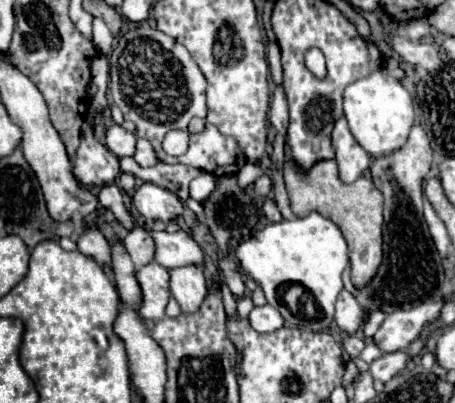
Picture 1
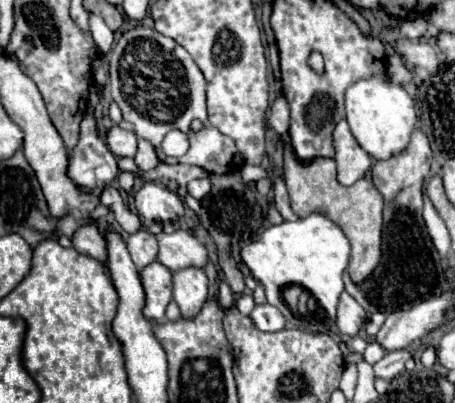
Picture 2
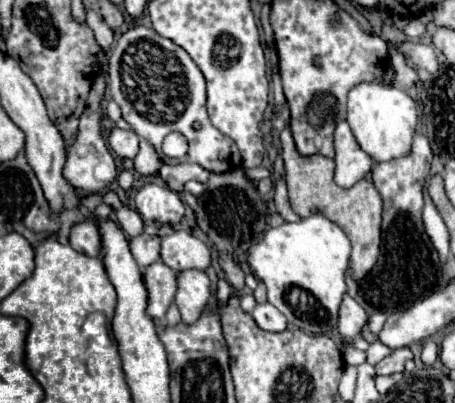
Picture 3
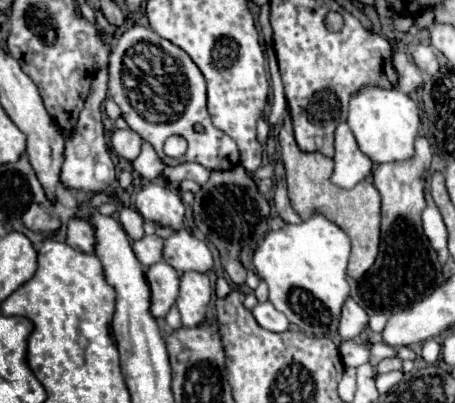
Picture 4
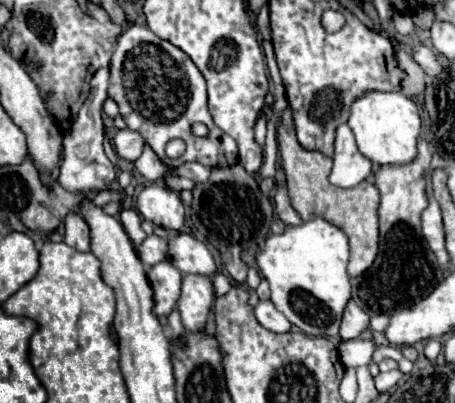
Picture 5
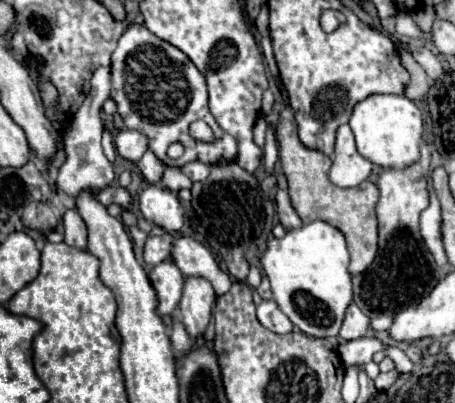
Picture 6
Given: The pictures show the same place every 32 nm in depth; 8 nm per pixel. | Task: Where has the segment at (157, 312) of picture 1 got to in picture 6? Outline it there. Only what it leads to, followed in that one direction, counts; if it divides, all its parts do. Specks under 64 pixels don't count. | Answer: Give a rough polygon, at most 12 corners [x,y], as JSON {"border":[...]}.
{"border":[[172,260],[148,272],[156,312],[172,314],[182,296],[182,272]]}

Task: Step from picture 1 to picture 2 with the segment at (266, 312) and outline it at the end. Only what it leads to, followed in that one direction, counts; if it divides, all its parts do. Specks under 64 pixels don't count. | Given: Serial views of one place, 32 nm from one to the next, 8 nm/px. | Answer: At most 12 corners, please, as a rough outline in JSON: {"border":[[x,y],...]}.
{"border":[[270,304],[254,306],[250,314],[262,332],[278,332],[286,320]]}

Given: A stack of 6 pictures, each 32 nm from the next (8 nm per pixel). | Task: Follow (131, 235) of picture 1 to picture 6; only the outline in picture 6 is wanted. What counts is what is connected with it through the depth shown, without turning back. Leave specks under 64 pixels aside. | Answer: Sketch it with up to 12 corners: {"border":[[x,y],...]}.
{"border":[[148,236],[142,256],[148,268],[170,258],[172,236]]}

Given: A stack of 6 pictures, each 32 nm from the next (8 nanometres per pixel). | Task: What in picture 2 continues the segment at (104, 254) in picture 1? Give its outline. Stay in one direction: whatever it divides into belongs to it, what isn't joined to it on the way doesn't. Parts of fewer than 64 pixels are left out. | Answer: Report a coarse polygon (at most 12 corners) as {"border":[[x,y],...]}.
{"border":[[96,224],[78,228],[72,242],[98,262],[108,258],[106,238]]}

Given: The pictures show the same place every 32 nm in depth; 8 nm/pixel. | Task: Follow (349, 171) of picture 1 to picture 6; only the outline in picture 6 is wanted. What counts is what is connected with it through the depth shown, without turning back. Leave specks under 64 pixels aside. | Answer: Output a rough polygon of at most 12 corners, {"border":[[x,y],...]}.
{"border":[[348,124],[336,132],[330,182],[354,188],[372,172]]}

